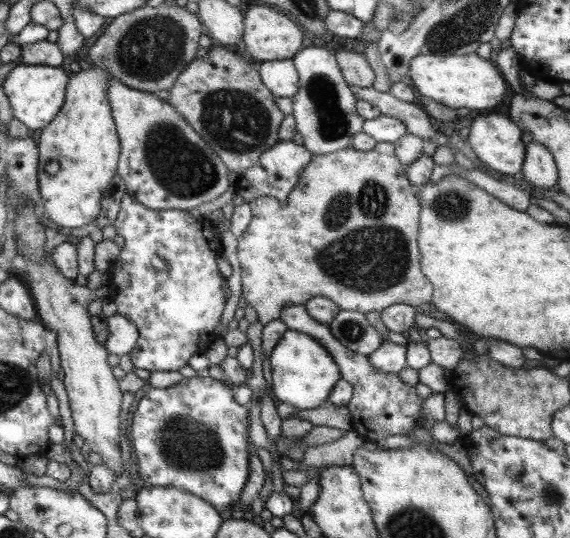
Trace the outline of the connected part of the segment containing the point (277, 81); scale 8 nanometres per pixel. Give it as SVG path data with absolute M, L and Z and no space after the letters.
M292 60L265 61L256 64L261 83L275 98L292 98L297 93L298 77Z

